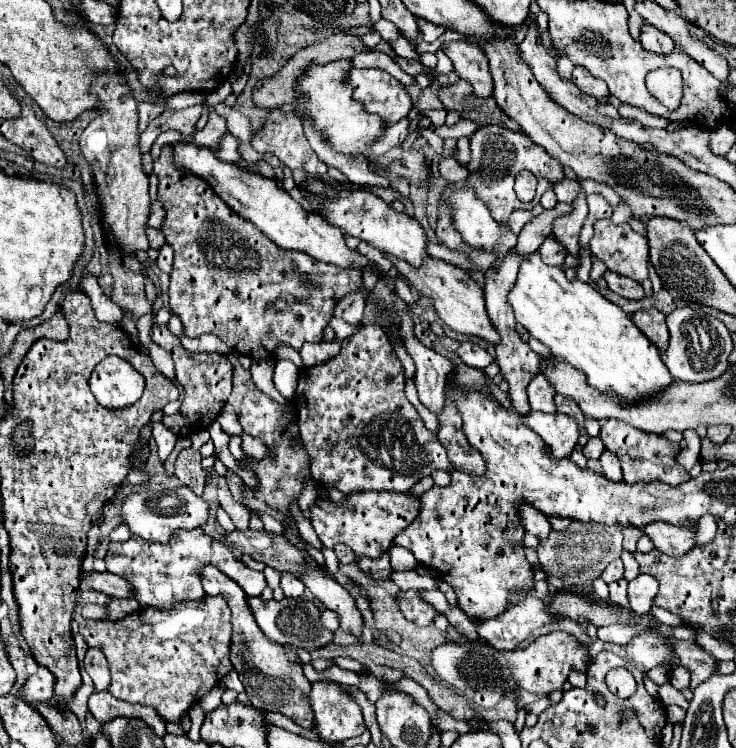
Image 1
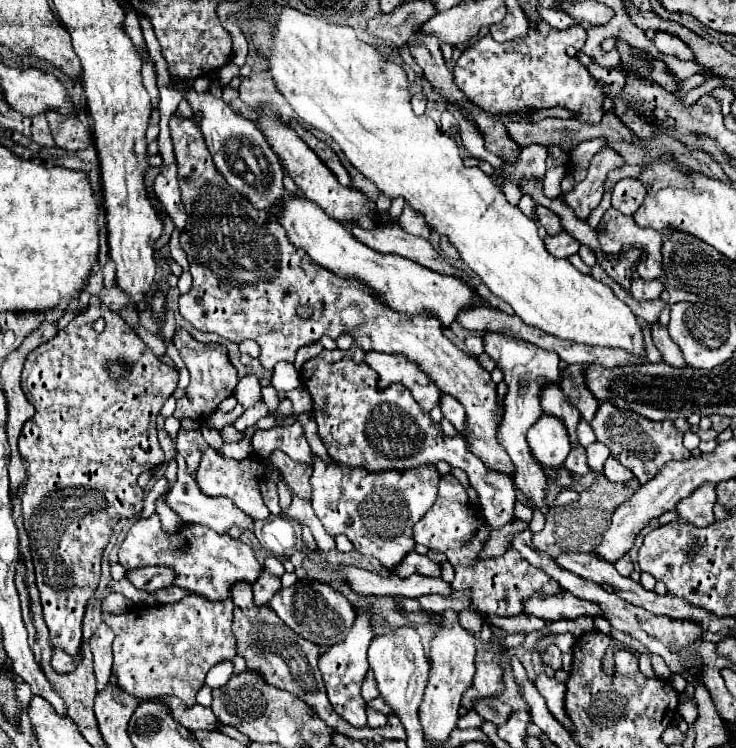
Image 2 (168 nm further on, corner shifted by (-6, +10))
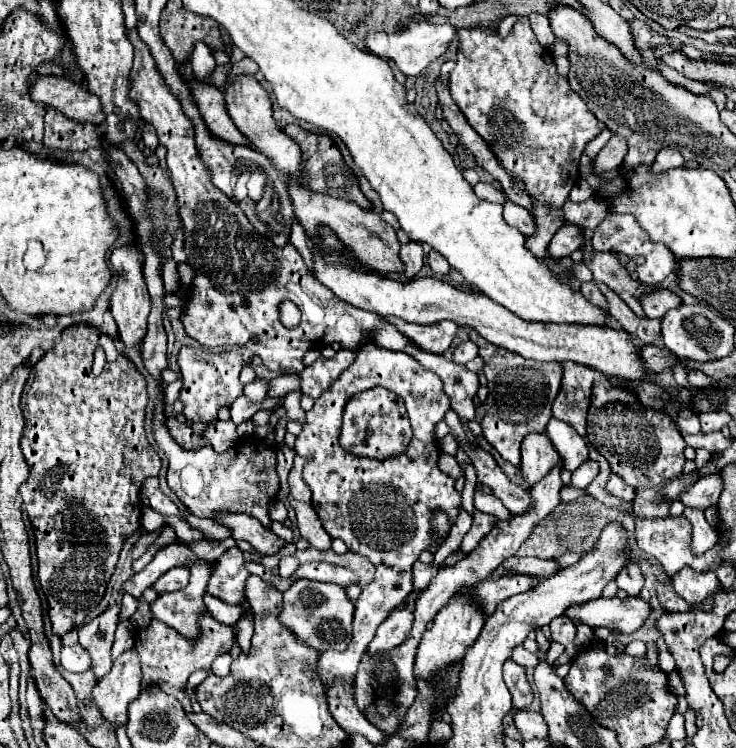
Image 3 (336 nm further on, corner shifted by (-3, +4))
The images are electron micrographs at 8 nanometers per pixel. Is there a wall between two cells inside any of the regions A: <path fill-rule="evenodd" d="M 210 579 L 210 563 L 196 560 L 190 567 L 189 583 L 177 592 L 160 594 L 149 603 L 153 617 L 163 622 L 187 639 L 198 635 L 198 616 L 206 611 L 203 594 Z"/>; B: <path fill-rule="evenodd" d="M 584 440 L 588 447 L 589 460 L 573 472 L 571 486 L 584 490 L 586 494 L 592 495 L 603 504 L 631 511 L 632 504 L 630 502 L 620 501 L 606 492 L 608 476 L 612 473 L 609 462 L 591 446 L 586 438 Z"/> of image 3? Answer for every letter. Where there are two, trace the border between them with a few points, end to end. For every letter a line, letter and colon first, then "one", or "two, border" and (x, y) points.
A: one
B: two, border (589, 459), (591, 458), (598, 465), (599, 469), (585, 490)

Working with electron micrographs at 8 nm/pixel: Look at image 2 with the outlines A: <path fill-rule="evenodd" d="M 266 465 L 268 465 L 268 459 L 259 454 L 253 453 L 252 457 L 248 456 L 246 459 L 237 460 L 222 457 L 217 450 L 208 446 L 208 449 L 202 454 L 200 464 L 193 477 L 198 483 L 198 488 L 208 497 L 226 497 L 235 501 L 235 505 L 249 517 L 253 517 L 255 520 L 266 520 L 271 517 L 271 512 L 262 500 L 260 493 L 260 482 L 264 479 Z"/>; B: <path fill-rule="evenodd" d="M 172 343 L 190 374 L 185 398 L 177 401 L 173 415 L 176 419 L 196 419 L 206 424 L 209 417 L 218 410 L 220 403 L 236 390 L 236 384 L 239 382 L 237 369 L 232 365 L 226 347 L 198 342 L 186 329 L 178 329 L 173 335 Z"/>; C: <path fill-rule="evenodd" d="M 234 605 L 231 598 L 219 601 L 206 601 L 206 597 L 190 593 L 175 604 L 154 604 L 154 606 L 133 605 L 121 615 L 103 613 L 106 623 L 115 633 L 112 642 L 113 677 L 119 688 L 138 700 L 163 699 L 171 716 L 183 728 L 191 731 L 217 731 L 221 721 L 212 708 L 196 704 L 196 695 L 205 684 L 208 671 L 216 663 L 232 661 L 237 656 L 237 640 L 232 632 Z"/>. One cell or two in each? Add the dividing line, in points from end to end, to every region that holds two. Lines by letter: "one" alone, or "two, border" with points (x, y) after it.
A: one
B: one
C: two, border (160, 697), (173, 695), (188, 705), (195, 704)

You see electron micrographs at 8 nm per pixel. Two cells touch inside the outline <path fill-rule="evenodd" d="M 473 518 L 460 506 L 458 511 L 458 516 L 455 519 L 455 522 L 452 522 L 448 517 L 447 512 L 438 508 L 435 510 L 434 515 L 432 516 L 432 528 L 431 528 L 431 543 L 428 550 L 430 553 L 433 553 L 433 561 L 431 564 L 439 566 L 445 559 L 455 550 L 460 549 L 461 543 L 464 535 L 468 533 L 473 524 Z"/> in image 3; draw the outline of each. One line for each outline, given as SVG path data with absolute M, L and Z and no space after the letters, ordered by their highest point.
M460 506L458 516L452 523L447 539L441 543L441 547L433 554L431 564L439 566L455 550L460 549L464 535L468 533L473 524L473 518Z
M438 508L435 510L432 516L432 528L431 528L431 543L428 550L430 553L435 553L437 549L441 547L441 543L447 539L449 531L451 529L452 520L448 517L447 512Z

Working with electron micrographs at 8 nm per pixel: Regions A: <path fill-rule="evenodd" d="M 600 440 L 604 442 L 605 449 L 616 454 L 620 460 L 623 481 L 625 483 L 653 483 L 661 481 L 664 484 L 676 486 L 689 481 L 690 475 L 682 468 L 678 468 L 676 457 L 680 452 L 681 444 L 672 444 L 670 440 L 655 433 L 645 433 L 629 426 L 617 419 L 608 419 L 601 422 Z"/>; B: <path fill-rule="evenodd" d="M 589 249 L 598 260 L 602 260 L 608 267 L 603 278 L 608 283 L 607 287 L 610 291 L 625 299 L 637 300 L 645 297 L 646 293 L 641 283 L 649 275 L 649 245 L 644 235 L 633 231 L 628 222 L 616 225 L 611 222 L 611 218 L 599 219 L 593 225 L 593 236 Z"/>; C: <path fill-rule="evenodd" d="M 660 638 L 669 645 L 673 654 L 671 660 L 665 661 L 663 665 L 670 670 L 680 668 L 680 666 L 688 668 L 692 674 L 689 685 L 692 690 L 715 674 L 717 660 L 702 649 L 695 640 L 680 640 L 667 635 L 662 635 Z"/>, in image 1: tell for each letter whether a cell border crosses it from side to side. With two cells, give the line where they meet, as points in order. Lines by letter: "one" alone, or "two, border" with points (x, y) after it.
A: one
B: two, border (608, 270), (613, 270), (633, 278), (640, 284)
C: one

